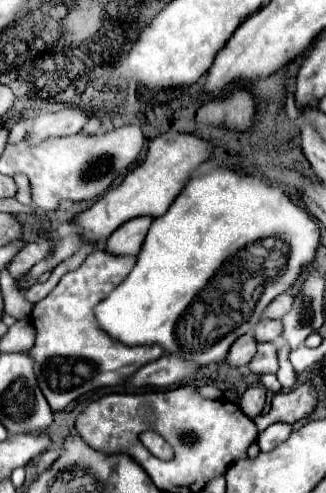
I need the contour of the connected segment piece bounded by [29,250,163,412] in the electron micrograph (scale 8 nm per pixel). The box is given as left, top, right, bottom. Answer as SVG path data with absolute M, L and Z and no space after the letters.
M107 250L93 252L85 262L65 274L61 282L33 306L31 324L35 326L35 346L29 352L35 360L35 374L39 386L53 412L63 410L71 400L103 386L127 382L141 364L149 364L163 356L163 350L153 346L127 346L107 336L95 322L93 310L115 290L135 266L137 256L115 256Z

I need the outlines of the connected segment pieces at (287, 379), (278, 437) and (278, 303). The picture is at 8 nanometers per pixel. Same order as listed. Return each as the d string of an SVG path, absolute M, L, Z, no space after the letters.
M279 344L279 372L277 372L277 378L281 382L281 386L287 390L287 388L293 388L295 382L297 382L297 374L291 366L291 362L287 360L287 354L289 354L289 346L287 344Z
M271 424L265 432L259 434L257 442L261 446L261 452L271 452L281 442L285 442L291 434L291 424Z
M283 292L283 296L277 296L277 298L267 306L267 310L263 312L263 316L265 316L265 318L283 318L283 316L291 310L291 300L293 300L291 292Z

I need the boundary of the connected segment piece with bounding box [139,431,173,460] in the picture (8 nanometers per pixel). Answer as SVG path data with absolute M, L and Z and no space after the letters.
M146 431L140 435L139 439L145 447L149 447L149 452L155 454L157 458L169 460L173 456L173 448L161 436L156 435L155 432Z

